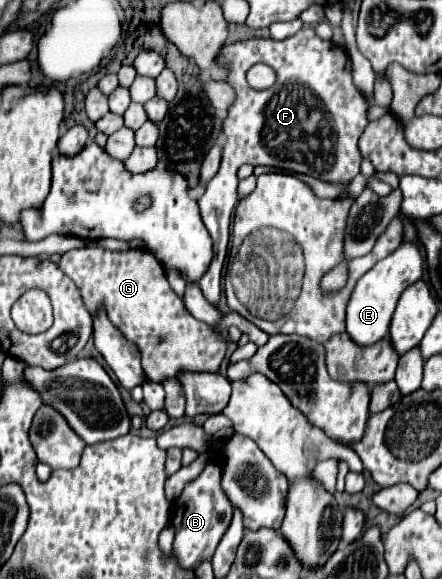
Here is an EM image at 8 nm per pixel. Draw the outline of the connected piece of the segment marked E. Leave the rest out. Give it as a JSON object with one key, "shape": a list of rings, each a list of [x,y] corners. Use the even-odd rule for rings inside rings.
{"shape":[[[401,243],[397,251],[393,251],[389,257],[381,259],[371,271],[367,271],[355,285],[349,305],[347,305],[347,333],[349,337],[361,345],[369,347],[373,343],[379,343],[389,333],[391,315],[397,307],[397,301],[401,293],[411,287],[411,283],[417,283],[423,275],[423,259],[413,243]]]}

